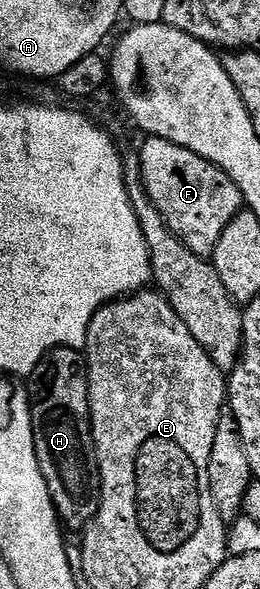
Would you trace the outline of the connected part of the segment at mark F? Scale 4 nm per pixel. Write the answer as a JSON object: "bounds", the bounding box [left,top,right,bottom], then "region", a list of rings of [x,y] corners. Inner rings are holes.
{"bounds":[140,137,244,257],"region":[[[150,137],[145,141],[140,166],[141,184],[146,188],[148,197],[164,217],[168,229],[185,247],[203,257],[213,256],[220,233],[224,233],[224,229],[228,229],[228,221],[243,210],[244,200],[240,189],[228,173],[204,161],[204,157],[167,139]]]}

